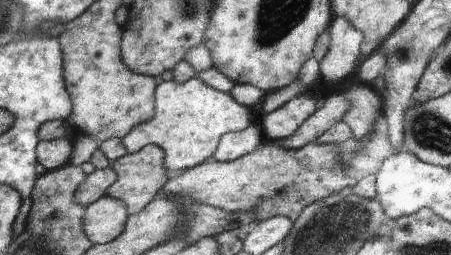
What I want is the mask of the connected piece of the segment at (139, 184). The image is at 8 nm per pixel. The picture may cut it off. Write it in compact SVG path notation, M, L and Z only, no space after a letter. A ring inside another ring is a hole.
M148 144L133 154L126 154L112 163L117 180L106 190L106 195L121 199L128 206L128 215L140 213L169 180L166 174L166 154L160 146Z

